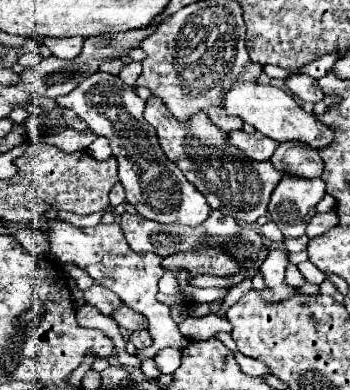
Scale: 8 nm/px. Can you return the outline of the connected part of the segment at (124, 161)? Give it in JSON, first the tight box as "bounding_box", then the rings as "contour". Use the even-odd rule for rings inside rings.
{"bounding_box":[59,72,211,226],"contour":[[[97,72],[77,84],[67,96],[61,96],[59,106],[71,108],[97,134],[109,138],[113,156],[119,162],[119,182],[127,192],[127,202],[147,220],[161,224],[199,226],[211,212],[205,196],[183,176],[177,164],[165,160],[157,142],[157,134],[143,118],[145,100],[135,94],[135,88],[125,86],[119,76]]]}

